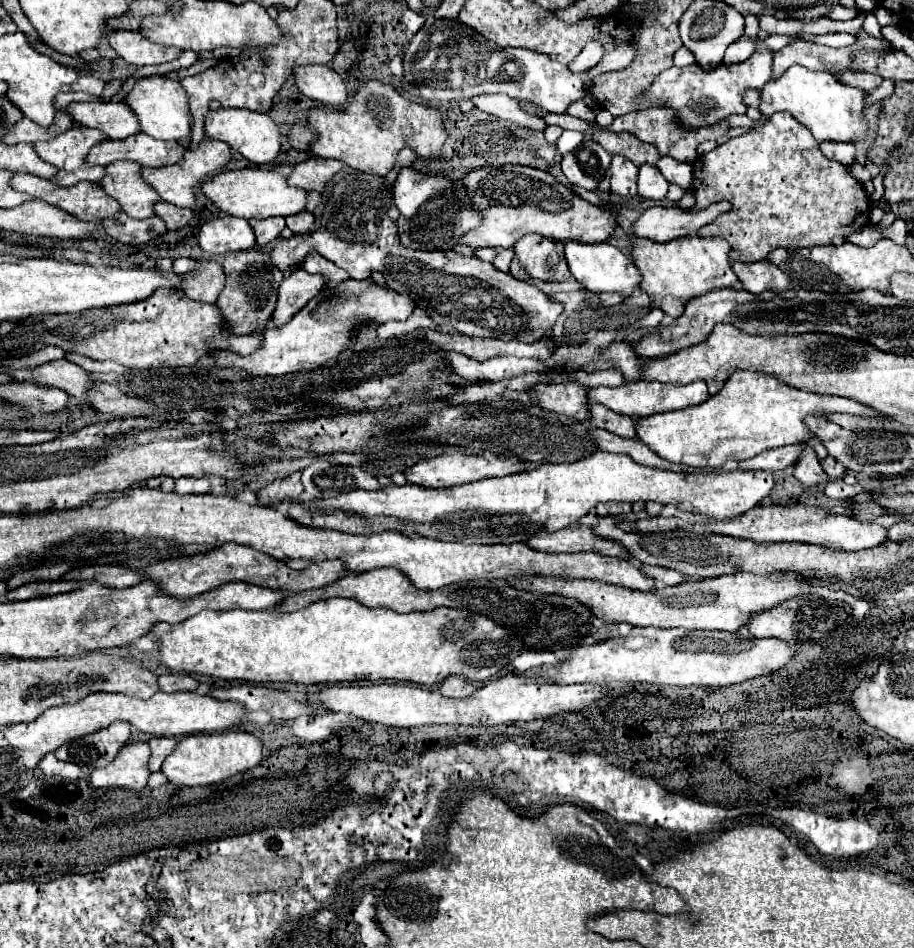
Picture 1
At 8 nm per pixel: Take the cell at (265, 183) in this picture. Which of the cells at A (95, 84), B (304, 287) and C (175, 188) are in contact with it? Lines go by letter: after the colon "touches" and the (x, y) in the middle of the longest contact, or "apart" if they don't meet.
A: apart
B: apart
C: touches (210, 178)

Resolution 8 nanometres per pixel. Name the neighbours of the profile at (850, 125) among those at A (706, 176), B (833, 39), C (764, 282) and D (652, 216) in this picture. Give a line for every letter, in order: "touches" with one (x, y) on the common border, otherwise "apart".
A: touches (798, 122)
B: apart
C: apart
D: apart

